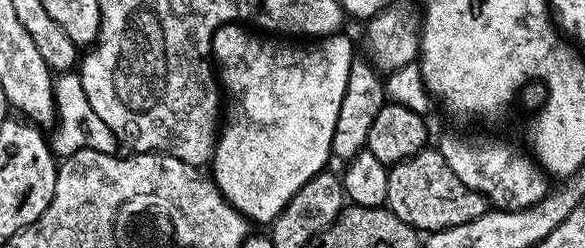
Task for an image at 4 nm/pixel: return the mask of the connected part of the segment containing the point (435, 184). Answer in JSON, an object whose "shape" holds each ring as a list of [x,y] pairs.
{"shape":[[[426,148],[389,167],[385,206],[395,216],[399,216],[403,224],[412,226],[418,232],[428,232],[455,228],[455,224],[467,224],[467,220],[483,216],[487,199],[467,188],[467,184],[463,184],[463,180],[451,172],[451,164],[443,160],[440,149]]]}

